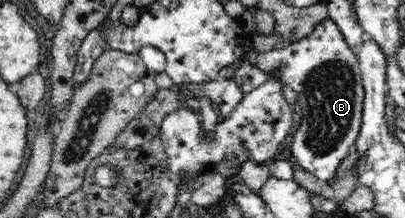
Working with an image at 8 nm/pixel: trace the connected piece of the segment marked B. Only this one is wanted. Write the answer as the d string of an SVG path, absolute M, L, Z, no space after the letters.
M328 17L317 23L312 33L303 37L300 41L264 53L250 49L247 51L245 59L264 73L277 75L280 81L283 81L285 85L290 85L296 91L297 103L300 104L301 113L298 116L299 127L294 133L292 145L289 149L300 168L312 173L322 181L332 183L336 179L338 165L352 151L354 141L360 133L365 95L357 54L346 43L339 27L332 18Z

